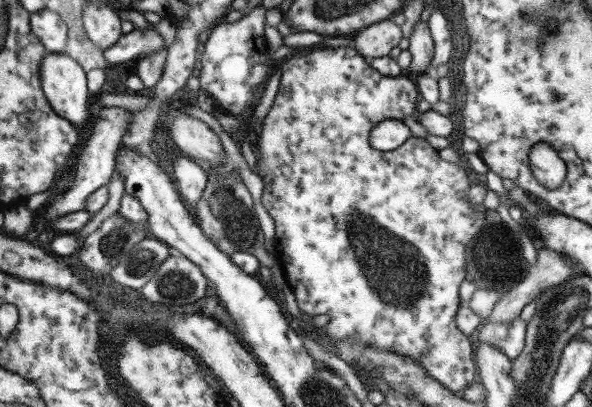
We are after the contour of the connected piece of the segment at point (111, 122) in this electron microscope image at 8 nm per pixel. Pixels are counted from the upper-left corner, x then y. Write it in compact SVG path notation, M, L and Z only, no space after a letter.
M102 107L92 126L92 134L88 136L83 146L76 164L73 181L69 183L66 191L48 206L44 218L48 220L66 213L73 213L82 210L86 197L92 194L100 186L104 186L109 181L116 163L116 148L120 145L121 137L126 132L126 119L128 112L121 107Z

